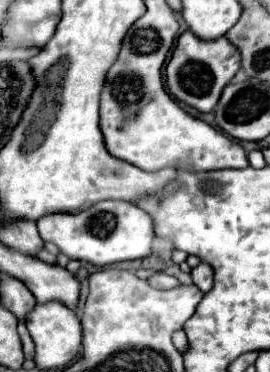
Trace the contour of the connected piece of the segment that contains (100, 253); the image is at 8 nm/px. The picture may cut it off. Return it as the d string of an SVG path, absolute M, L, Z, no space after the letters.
M102 200L84 212L76 214L50 214L36 222L40 238L58 246L62 254L70 260L90 262L94 266L108 266L122 260L146 258L150 254L150 244L154 240L152 220L146 212L122 200Z

